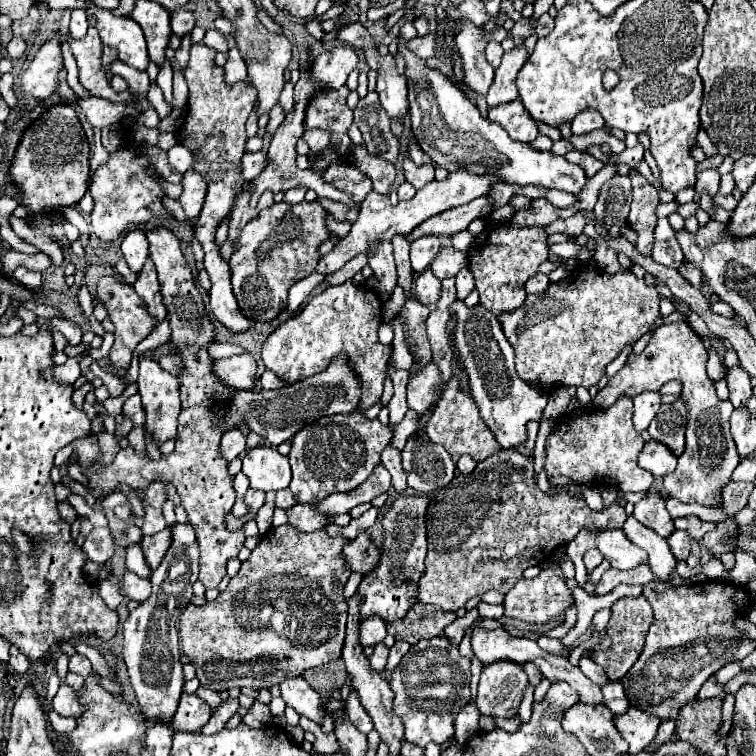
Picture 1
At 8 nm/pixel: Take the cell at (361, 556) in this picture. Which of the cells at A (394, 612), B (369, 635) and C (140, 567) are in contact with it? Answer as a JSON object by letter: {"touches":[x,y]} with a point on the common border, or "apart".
{"A":{"touches":[379,562]},"B":"apart","C":"apart"}

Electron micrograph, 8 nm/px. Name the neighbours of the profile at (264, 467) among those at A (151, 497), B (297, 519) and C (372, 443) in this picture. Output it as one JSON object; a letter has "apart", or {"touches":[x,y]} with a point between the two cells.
{"A":"apart","B":"apart","C":{"touches":[290,470]}}

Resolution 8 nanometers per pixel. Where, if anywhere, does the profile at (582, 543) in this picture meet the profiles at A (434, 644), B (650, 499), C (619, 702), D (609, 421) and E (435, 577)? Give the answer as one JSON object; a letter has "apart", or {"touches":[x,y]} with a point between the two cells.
{"A":"apart","B":"apart","C":"apart","D":"apart","E":{"touches":[593,527]}}

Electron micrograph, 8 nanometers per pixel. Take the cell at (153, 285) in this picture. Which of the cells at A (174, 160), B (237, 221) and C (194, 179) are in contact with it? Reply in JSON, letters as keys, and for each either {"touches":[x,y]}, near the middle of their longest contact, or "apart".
{"A":"apart","B":"apart","C":"apart"}

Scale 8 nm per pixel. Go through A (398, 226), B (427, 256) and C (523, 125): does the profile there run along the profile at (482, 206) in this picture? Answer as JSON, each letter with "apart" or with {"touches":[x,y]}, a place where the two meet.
{"A":{"touches":[444,211]},"B":{"touches":[424,235]},"C":"apart"}

